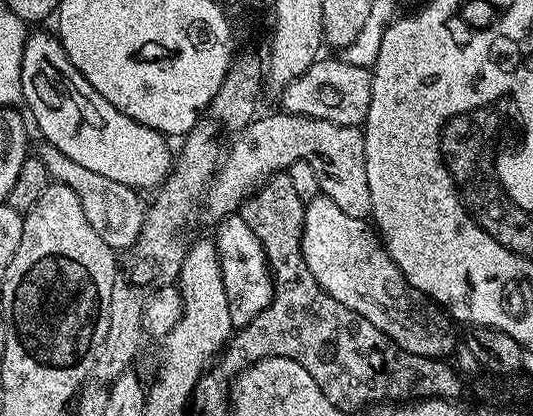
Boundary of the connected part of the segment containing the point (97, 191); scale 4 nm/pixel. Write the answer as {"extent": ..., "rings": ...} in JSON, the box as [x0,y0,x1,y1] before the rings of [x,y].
{"extent":[35,141,146,252],"rings":[[[42,141],[41,147],[35,150],[36,157],[43,160],[43,168],[47,168],[50,179],[59,184],[67,184],[75,196],[79,196],[79,204],[83,204],[83,213],[91,228],[99,232],[103,244],[107,244],[114,252],[124,252],[135,244],[139,232],[145,223],[146,203],[141,203],[142,195],[132,186],[119,184],[115,180],[107,180],[107,176],[99,176],[99,172],[91,172],[75,160],[63,156],[59,148],[55,148],[50,142]]]}

